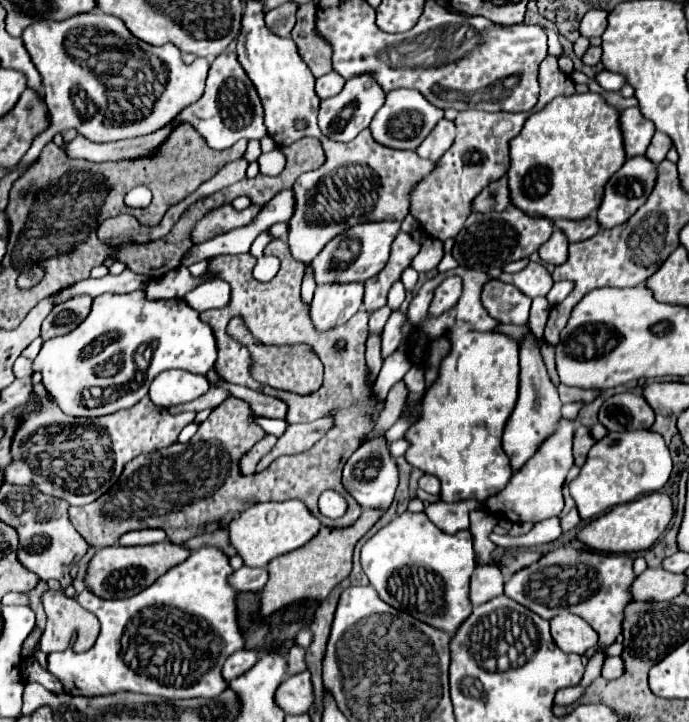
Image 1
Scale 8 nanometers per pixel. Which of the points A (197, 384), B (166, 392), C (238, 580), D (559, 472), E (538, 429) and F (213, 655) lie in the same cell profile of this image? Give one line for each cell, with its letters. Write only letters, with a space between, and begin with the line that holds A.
A B
C
D
E
F

